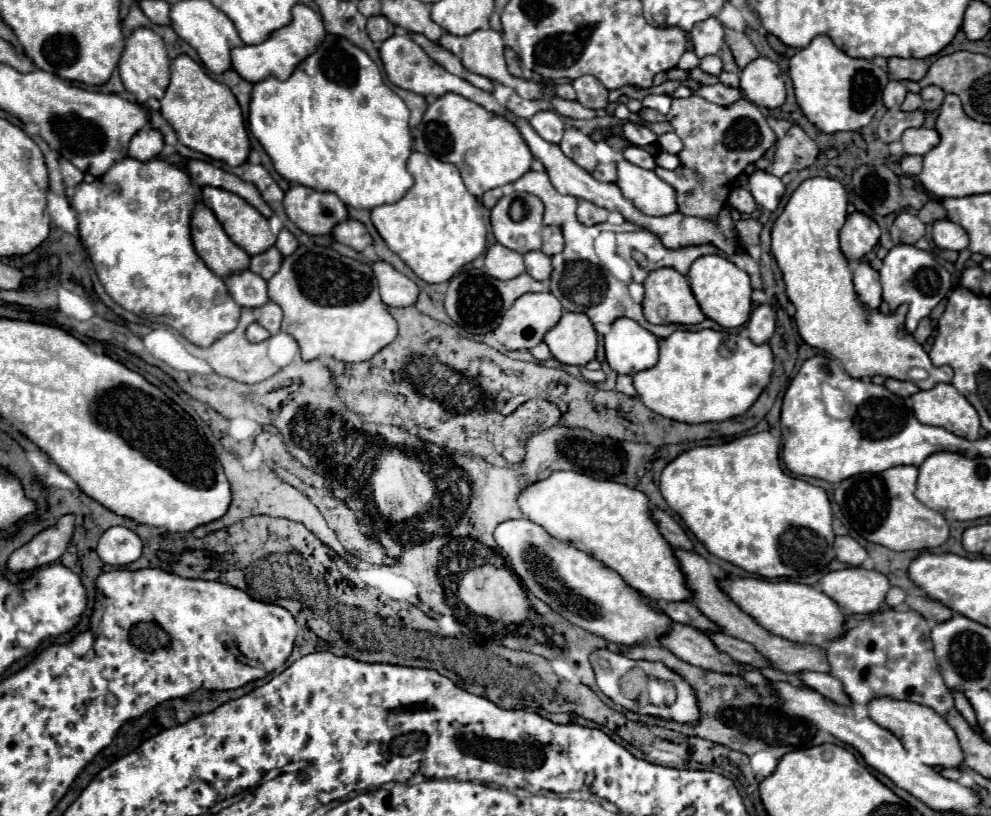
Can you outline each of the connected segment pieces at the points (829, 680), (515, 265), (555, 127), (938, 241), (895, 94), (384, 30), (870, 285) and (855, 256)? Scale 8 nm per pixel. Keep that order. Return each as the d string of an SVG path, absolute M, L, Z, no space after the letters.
M802 671L798 675L806 687L818 691L826 699L832 699L834 703L840 703L840 705L852 705L852 701L848 699L848 695L842 689L842 683L836 677L832 677L828 673L816 673L816 671Z
M496 243L486 251L484 271L494 279L514 279L516 275L524 273L524 259L520 253Z
M538 111L530 119L530 125L536 129L536 133L542 139L546 139L550 143L560 143L562 133L564 133L564 123L562 123L558 113L554 113L554 111Z
M944 219L944 221L936 221L932 225L932 241L934 241L936 249L962 251L968 247L968 233L960 225Z
M890 81L890 83L888 83L888 87L884 89L884 95L882 95L884 105L886 105L888 109L898 107L898 105L904 101L906 93L908 93L908 89L904 87L904 83L902 83L902 81Z
M376 15L376 17L370 17L370 19L368 19L366 31L368 31L368 35L370 35L370 39L372 39L374 43L382 43L382 41L386 41L388 37L394 35L396 27L394 27L384 15Z
M858 261L854 265L854 291L860 299L860 303L866 307L866 311L876 311L880 307L882 289L880 289L880 281L878 281L878 271L874 271L864 261Z
M864 213L848 215L844 227L840 229L840 249L848 261L858 261L866 257L878 243L880 227Z

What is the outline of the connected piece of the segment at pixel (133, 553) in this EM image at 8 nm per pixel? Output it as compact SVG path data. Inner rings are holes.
M110 527L100 537L96 552L104 563L112 567L124 567L142 555L142 541L128 527Z

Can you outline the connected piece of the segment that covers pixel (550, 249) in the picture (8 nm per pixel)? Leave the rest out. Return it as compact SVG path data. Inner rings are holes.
M544 227L542 229L542 251L546 255L556 255L564 249L564 237L560 227Z

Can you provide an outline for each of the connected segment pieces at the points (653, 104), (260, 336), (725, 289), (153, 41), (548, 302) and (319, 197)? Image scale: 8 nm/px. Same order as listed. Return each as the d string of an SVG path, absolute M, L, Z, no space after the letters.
M648 95L646 97L646 107L648 109L656 109L660 113L668 113L670 109L670 97L664 97L664 95Z
M252 323L248 329L246 329L246 339L250 341L250 343L260 343L260 341L264 341L264 339L268 339L270 337L270 333L264 329L264 327L260 327L258 323Z
M706 255L700 257L692 263L688 281L692 287L692 293L704 311L704 315L724 329L736 329L744 325L752 313L752 287L750 287L750 277L738 269L728 257L724 255Z
M146 27L136 29L126 39L126 47L120 55L118 71L120 71L124 87L138 99L138 103L146 103L150 97L162 99L164 91L170 83L170 59L166 55L164 41L152 29L146 29Z
M524 293L514 301L514 305L504 313L502 323L494 329L494 337L508 349L508 351L518 351L518 349L532 349L538 343L542 343L544 333L552 329L562 315L562 305L552 293Z
M292 185L284 195L284 211L304 233L328 235L340 219L348 217L346 205L334 193Z

